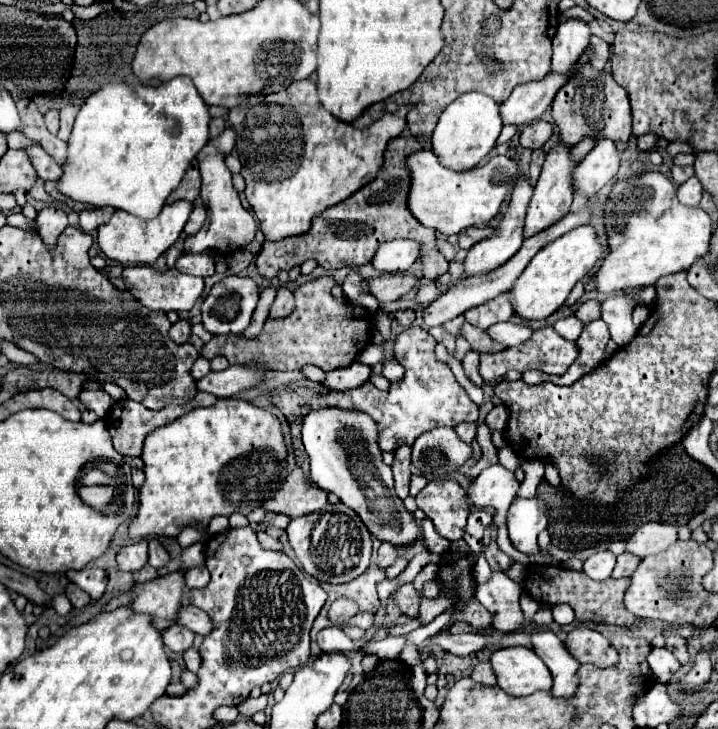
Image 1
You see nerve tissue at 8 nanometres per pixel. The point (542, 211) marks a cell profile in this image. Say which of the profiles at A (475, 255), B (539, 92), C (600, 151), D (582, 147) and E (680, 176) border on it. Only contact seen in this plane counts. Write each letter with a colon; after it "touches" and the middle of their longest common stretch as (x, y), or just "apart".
A: touches (526, 213)
B: apart
C: touches (571, 178)
D: touches (570, 156)
E: apart

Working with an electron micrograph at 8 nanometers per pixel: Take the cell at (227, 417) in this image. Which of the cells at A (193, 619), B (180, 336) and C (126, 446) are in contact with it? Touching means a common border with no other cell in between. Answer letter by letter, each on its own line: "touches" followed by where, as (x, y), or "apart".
A: apart
B: apart
C: touches (173, 421)

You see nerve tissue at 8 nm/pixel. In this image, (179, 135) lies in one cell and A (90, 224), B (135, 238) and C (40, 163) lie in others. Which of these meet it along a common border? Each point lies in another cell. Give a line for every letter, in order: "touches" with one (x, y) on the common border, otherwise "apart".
A: touches (102, 207)
B: touches (142, 217)
C: touches (61, 173)

